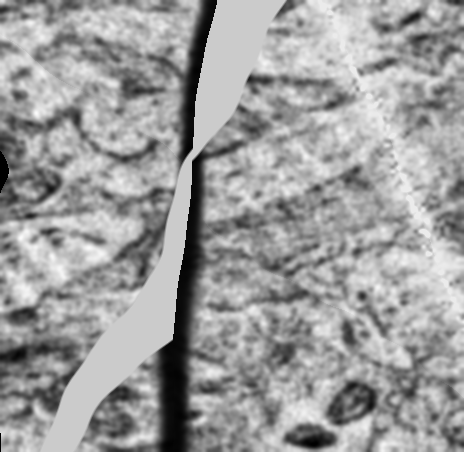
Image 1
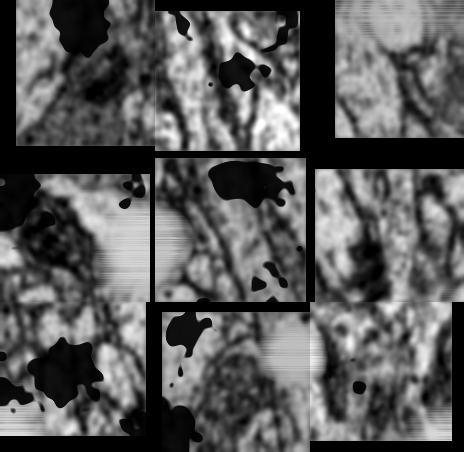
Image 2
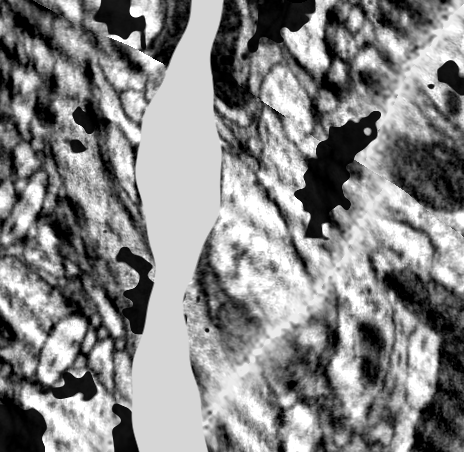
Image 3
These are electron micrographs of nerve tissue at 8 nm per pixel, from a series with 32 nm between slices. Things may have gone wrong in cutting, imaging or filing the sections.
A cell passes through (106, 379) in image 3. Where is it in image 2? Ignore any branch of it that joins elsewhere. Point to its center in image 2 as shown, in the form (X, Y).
(198, 270)

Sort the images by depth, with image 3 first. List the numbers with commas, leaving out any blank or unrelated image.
3, 2, 1

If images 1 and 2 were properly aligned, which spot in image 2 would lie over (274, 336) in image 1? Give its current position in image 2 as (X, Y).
(160, 175)

